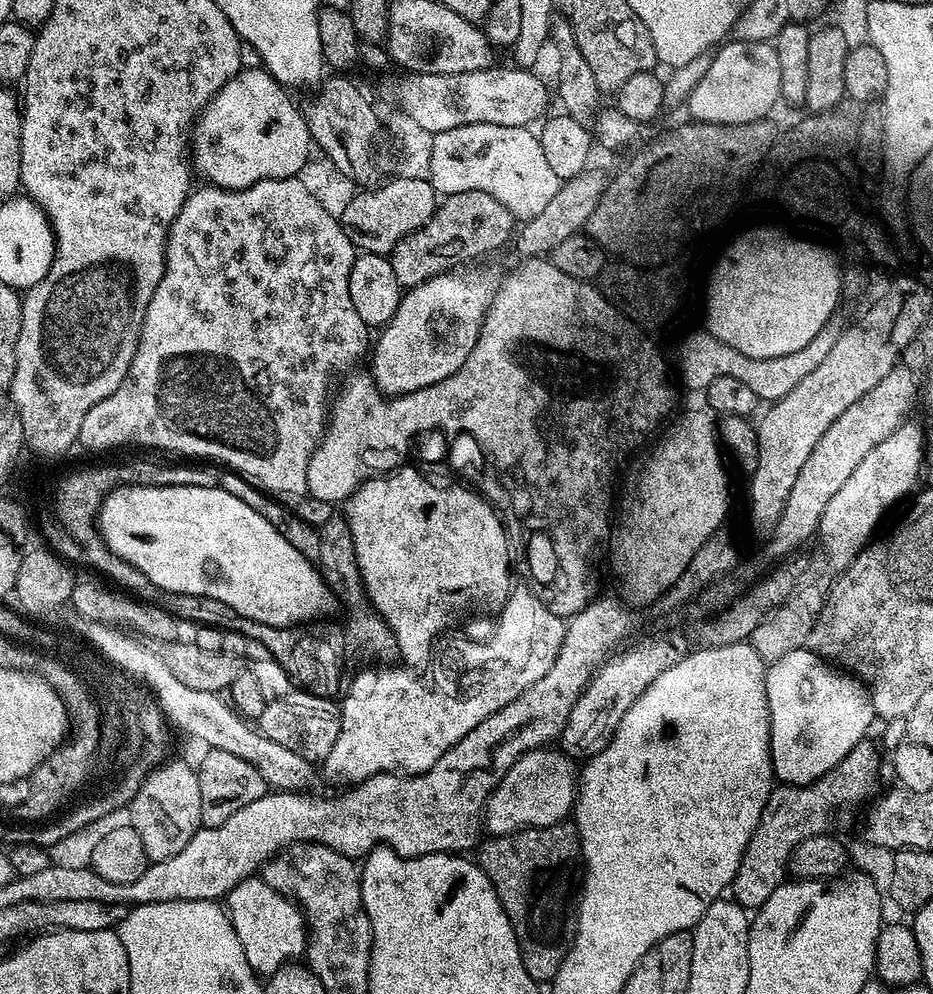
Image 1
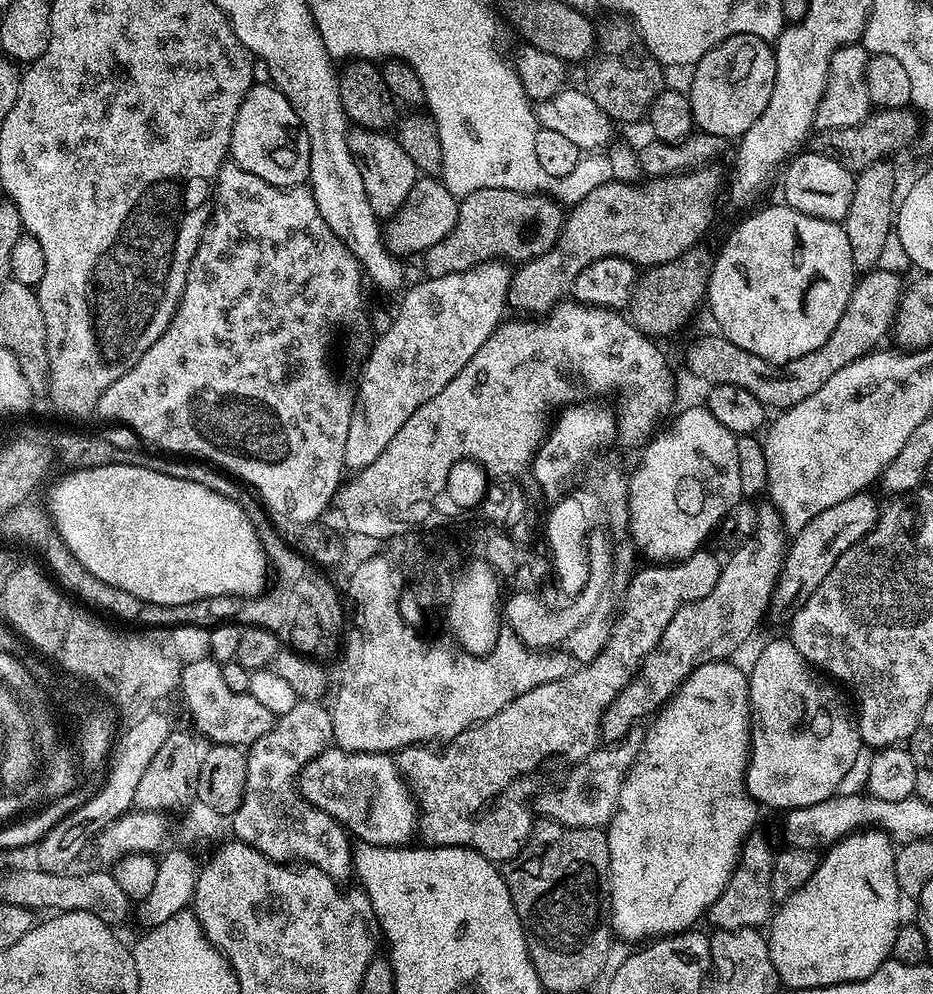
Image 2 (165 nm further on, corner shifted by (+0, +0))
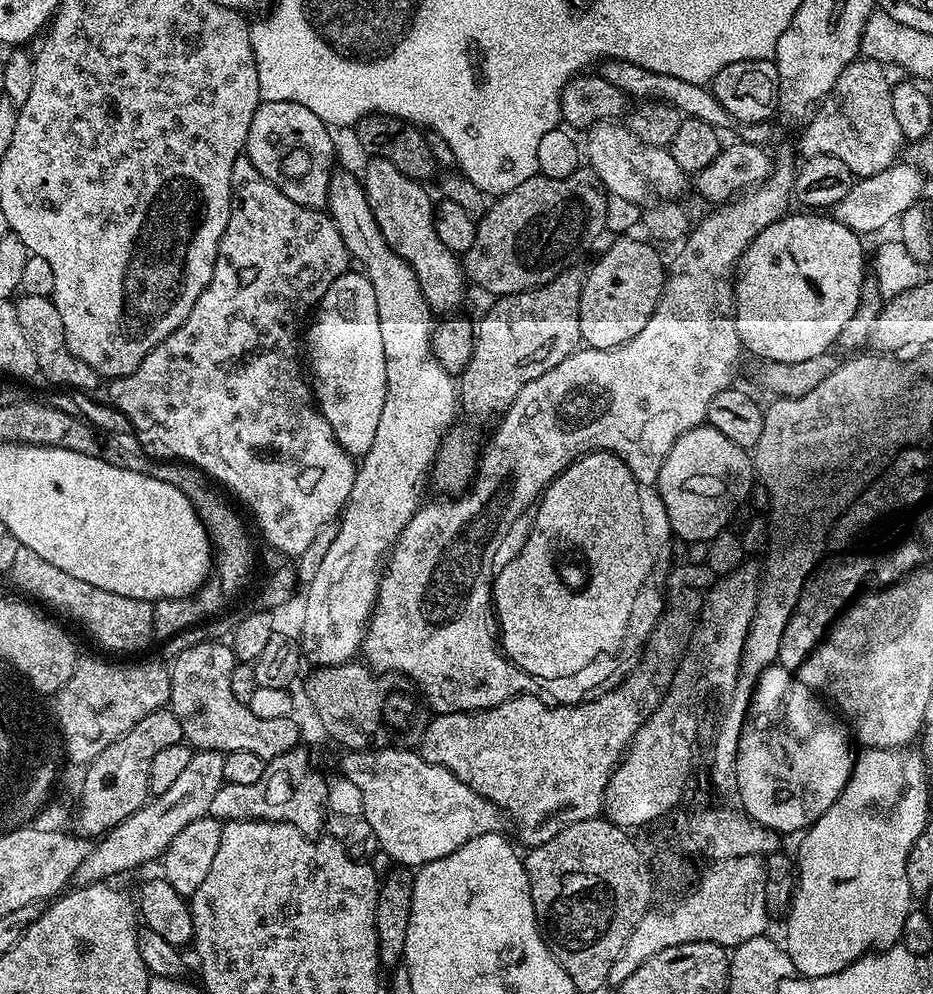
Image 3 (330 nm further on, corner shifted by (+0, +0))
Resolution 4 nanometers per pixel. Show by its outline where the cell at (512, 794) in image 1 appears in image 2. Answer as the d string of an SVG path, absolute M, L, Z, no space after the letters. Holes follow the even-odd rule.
M628 742L615 746L598 746L586 758L567 769L568 777L561 782L560 788L552 788L540 797L535 797L535 807L545 821L565 824L567 828L604 828L617 811L620 801L620 783L624 773L634 759L634 748Z

